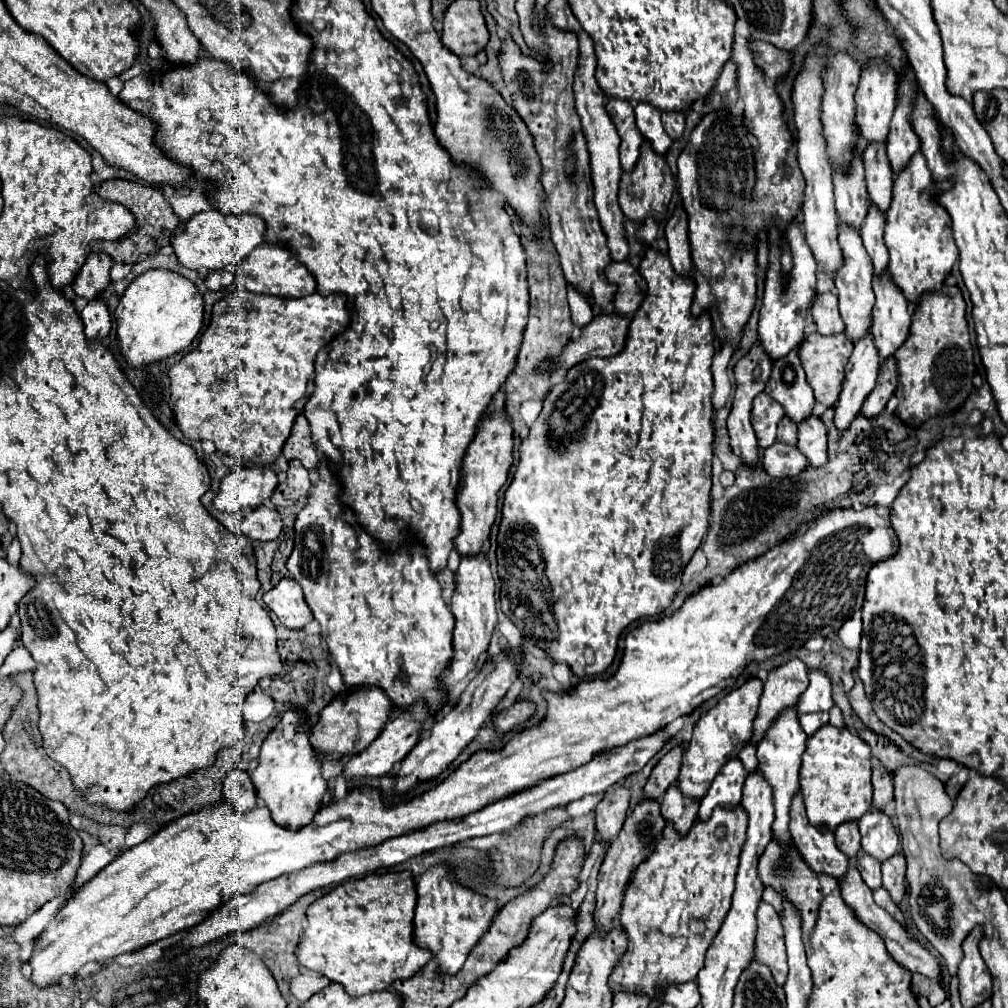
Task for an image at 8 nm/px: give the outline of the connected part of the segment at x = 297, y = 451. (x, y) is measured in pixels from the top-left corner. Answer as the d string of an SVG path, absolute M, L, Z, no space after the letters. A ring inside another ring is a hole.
M299 414L299 418L295 418L295 426L291 430L291 436L283 446L283 456L287 460L293 460L293 458L301 460L307 470L311 470L319 464L319 450L313 444L311 428L309 428L305 414Z

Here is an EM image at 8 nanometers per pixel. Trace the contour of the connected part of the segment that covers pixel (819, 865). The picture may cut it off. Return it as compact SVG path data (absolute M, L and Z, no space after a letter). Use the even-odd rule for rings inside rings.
M795 792L791 802L791 822L789 822L791 838L799 848L803 860L815 872L823 872L835 878L841 878L847 872L847 856L835 846L835 838L831 830L815 830L807 816L803 814L803 794Z

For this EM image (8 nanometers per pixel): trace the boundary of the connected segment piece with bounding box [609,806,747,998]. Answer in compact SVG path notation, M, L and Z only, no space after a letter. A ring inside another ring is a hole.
M717 806L709 820L695 820L687 834L679 834L671 822L653 854L635 870L621 908L621 924L629 944L619 968L609 978L609 988L641 990L657 998L657 988L697 978L705 950L711 946L727 910L739 866L739 850L747 830L743 806Z

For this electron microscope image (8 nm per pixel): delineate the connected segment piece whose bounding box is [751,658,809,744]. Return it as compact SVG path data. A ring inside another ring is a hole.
M791 658L783 666L771 670L765 680L765 688L761 694L761 704L757 718L753 722L753 738L755 744L759 738L763 738L767 726L773 722L773 718L787 706L795 706L803 690L807 688L807 666L803 666L803 660Z

